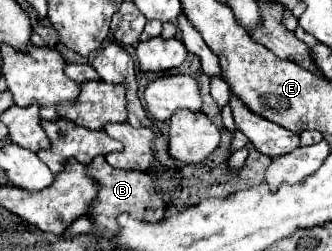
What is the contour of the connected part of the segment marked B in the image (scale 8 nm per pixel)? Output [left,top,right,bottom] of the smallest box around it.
[87,156,165,230]

